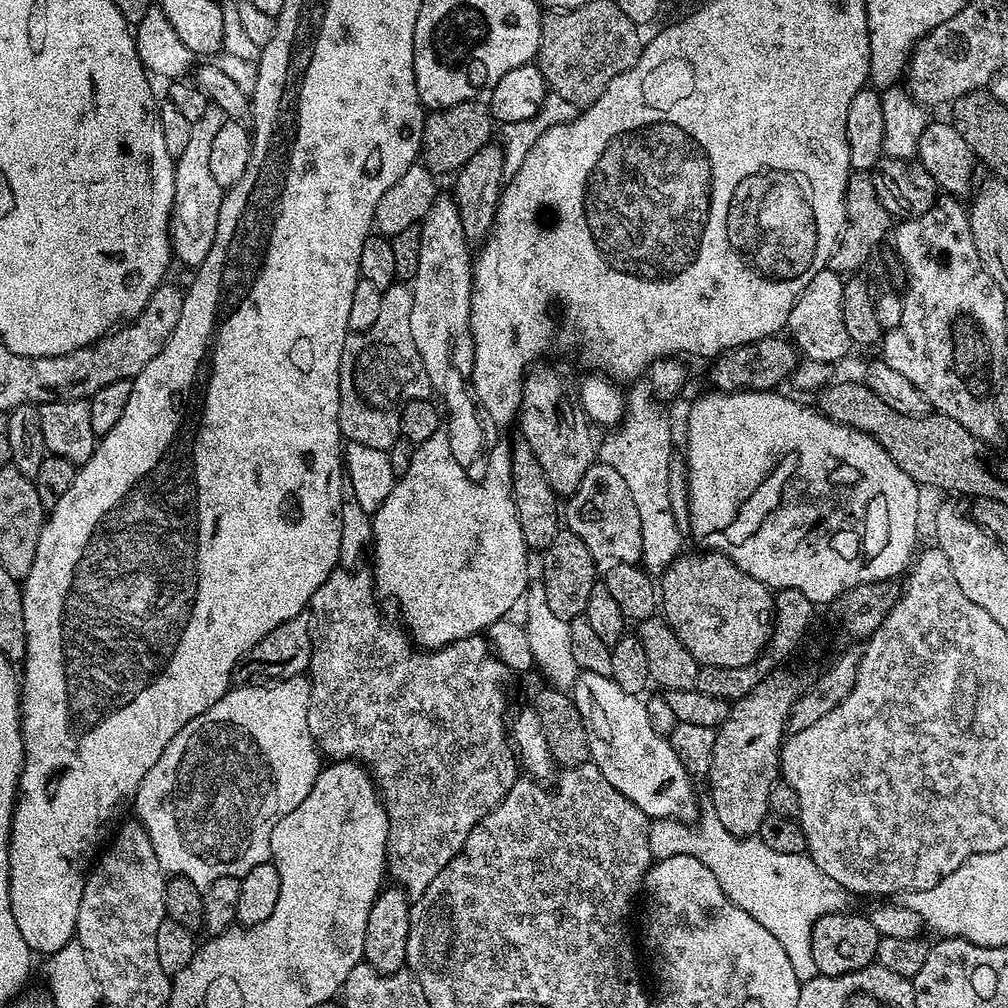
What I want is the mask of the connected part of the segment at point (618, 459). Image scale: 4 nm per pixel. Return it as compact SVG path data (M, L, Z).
M638 378L629 388L623 421L617 430L611 431L614 433L599 441L597 459L599 463L613 467L625 479L642 527L642 566L649 575L660 576L682 550L682 538L676 522L678 516L672 509L668 490L668 466L674 453L672 428L647 379Z

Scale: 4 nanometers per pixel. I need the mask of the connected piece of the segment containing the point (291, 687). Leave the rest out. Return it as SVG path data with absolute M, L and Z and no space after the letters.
M301 674L292 676L288 680L275 682L248 682L240 686L244 688L236 687L229 687L228 693L222 698L218 698L218 702L214 702L214 706L210 706L210 710L198 714L198 718L186 722L186 726L182 726L182 730L178 730L178 734L172 739L170 746L166 746L166 750L162 750L162 758L158 758L158 762L154 762L154 766L150 766L150 774L146 774L146 778L142 778L142 786L136 791L134 801L135 819L143 824L146 834L150 834L150 842L154 846L154 854L158 858L161 868L172 876L185 876L190 882L199 886L207 886L210 882L214 882L214 878L226 878L227 876L239 878L245 876L250 870L254 870L254 866L269 863L272 860L270 834L274 830L274 826L278 822L282 822L282 818L286 818L286 814L290 814L290 810L294 810L294 806L298 806L298 802L302 802L302 798L306 798L306 794L310 794L322 767L322 753L310 734L310 722L308 721L310 680L307 675Z

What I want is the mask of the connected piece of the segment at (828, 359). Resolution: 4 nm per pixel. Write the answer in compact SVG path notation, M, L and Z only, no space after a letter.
M829 267L823 268L821 272L814 274L814 278L810 278L810 286L806 286L806 290L802 290L800 297L794 302L786 332L789 332L787 335L801 357L836 366L848 351L853 351L854 345L850 334L846 334L846 322L842 318L844 281L845 277L841 273L833 272Z

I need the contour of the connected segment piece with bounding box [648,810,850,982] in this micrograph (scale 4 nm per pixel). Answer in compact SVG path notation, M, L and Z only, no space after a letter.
M710 810L699 813L694 826L675 818L657 820L649 827L648 841L653 857L665 860L671 856L698 858L718 878L718 886L754 922L762 922L786 950L790 966L801 982L817 975L812 957L812 927L818 918L832 912L843 912L849 907L849 893L829 876L824 876L807 854L778 854L759 838L741 838L730 834Z

